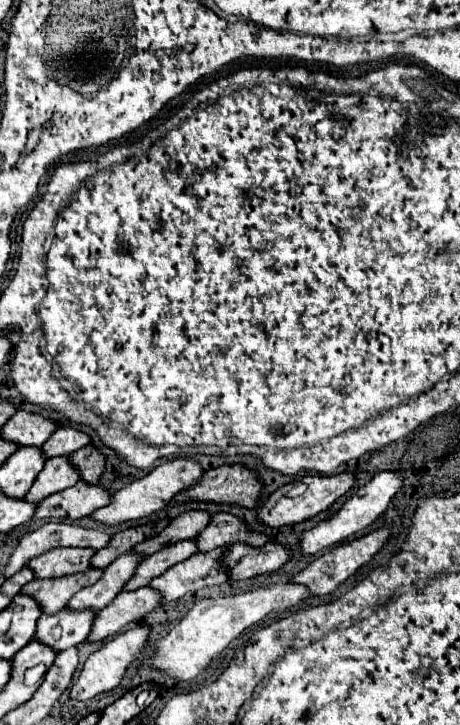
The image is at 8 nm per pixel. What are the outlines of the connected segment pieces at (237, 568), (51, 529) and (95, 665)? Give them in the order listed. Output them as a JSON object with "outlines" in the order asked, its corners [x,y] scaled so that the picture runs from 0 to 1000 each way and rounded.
{"outlines":[[[[513,748],[487,764],[487,778],[500,783],[500,800],[535,800],[574,789],[600,789],[630,772],[630,759],[604,748],[583,748],[548,756]]],[[[104,720],[91,728],[57,737],[43,750],[35,753],[9,794],[35,792],[48,781],[57,781],[78,764],[91,764],[96,759],[109,759],[113,753],[196,753],[196,756],[226,756],[235,753],[243,737],[222,731],[183,728],[152,720]]],[[[296,863],[287,869],[274,869],[274,872],[257,874],[252,880],[243,880],[239,886],[230,886],[217,897],[209,897],[204,902],[196,902],[191,910],[183,913],[183,921],[174,927],[170,941],[152,952],[152,963],[191,966],[191,963],[204,963],[213,957],[226,957],[226,954],[252,949],[265,941],[265,932],[274,930],[274,921],[313,899],[317,883],[322,883],[326,872],[330,869],[322,863]]]]}

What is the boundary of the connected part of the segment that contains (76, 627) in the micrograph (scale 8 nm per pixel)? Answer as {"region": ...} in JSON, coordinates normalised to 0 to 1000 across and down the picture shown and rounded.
{"region":[[[148,836],[122,847],[91,847],[78,883],[91,883],[126,899],[170,891],[191,880],[204,852],[209,841],[148,841]]]}

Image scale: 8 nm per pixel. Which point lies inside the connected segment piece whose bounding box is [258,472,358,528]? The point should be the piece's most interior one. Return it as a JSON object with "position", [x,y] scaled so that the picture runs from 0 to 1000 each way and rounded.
{"position":[641,692]}

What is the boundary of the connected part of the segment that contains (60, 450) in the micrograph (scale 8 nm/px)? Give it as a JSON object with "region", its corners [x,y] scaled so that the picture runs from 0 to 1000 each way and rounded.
{"region":[[[126,590],[96,612],[91,621],[100,626],[100,632],[117,632],[117,629],[139,629],[139,626],[157,626],[165,621],[174,621],[178,615],[196,612],[196,601],[161,593],[161,590]]]}

